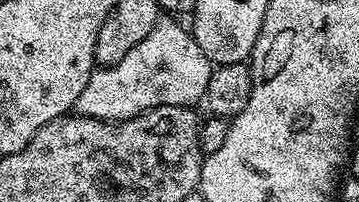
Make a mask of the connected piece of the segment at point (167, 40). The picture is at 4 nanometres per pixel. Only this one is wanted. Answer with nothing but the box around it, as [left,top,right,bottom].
[73,20,214,122]

